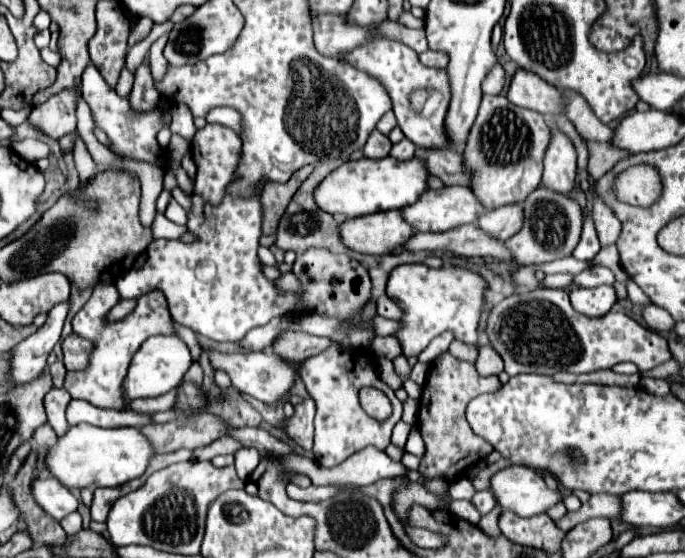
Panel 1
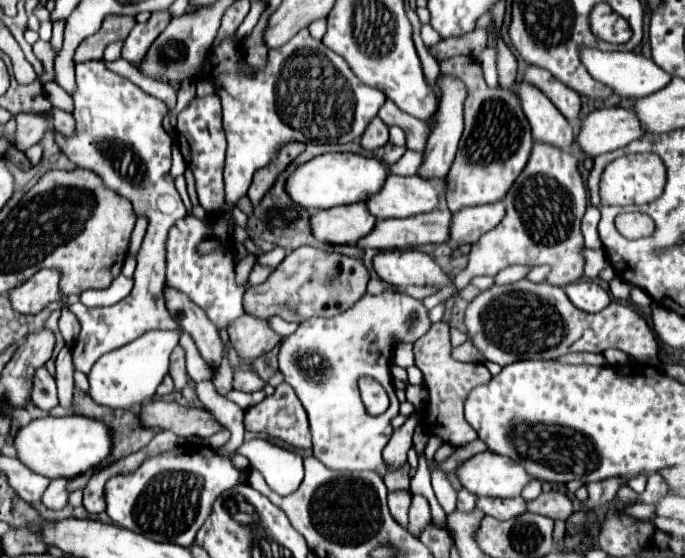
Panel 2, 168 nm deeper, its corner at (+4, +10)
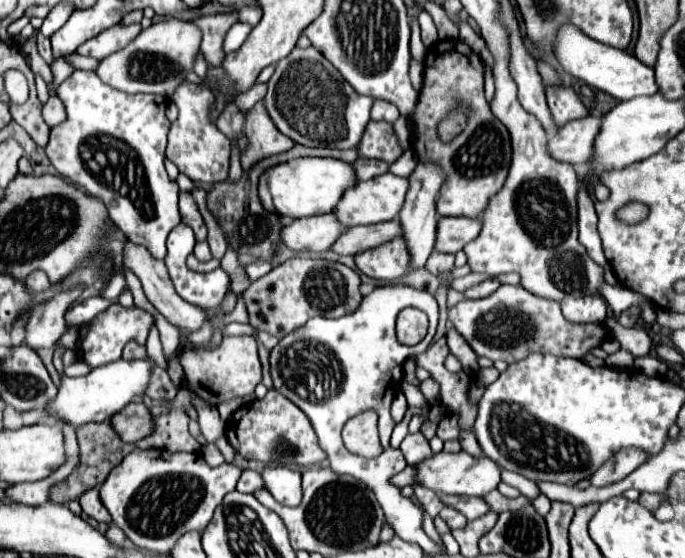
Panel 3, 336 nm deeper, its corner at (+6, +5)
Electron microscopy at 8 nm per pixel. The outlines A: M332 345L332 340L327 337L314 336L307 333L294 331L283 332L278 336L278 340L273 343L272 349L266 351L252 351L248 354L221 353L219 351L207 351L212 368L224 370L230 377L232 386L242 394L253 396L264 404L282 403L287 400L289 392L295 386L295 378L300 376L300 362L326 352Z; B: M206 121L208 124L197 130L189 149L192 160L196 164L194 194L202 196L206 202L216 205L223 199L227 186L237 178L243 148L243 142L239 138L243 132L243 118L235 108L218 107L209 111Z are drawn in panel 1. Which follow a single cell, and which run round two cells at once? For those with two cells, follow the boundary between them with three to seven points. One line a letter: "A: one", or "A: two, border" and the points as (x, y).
A: two, border (271, 351), (278, 353), (288, 360), (299, 363)
B: two, border (208, 123), (223, 125), (232, 129), (238, 135)

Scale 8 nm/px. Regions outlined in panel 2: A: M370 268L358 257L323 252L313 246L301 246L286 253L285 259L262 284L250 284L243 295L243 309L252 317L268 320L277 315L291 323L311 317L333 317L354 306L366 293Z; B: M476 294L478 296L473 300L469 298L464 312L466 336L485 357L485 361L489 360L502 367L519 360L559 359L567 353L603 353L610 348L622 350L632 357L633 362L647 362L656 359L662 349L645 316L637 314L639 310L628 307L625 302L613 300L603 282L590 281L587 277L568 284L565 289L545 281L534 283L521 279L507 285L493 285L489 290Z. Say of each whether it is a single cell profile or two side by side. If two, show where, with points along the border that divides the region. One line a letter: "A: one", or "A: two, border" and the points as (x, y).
A: one
B: two, border (564, 289), (568, 299), (578, 309), (587, 312), (599, 311), (613, 300)

